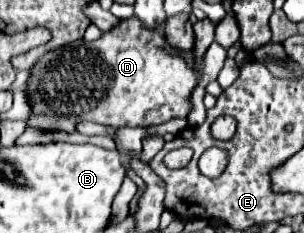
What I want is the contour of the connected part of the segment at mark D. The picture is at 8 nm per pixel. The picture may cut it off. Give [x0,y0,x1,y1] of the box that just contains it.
[27,17,199,133]

